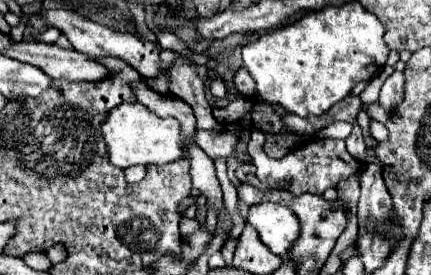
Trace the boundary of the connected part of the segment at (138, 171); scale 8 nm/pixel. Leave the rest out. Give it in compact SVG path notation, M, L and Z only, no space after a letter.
M132 166L132 168L124 170L124 174L126 174L126 182L128 182L128 184L138 184L138 182L144 178L146 168L144 168L144 166Z

